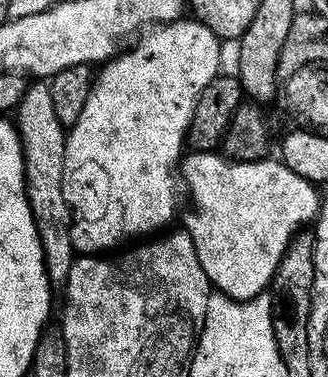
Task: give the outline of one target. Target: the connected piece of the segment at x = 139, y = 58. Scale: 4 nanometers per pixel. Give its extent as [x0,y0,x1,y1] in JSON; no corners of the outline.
[63,17,221,253]

